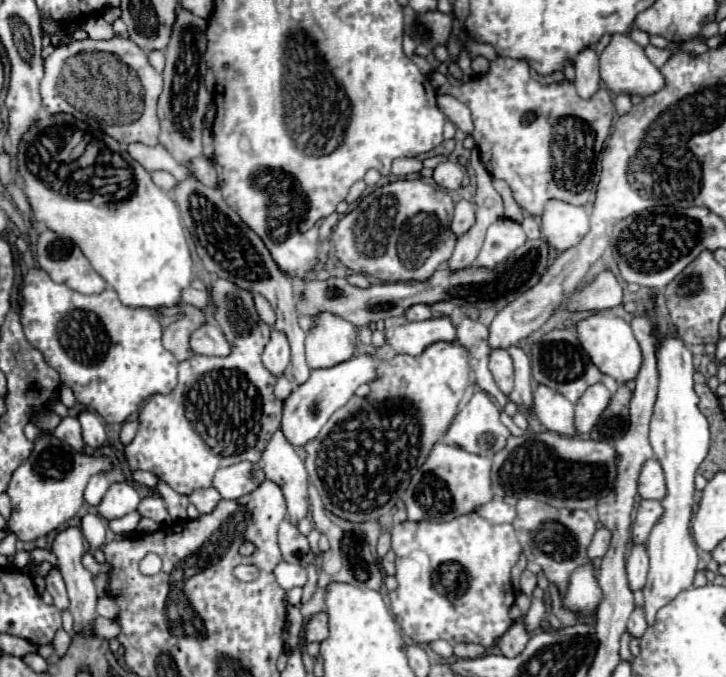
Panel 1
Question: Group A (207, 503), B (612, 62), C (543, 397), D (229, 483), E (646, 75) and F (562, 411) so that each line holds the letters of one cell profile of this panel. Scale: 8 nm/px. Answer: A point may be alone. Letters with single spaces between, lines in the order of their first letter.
A
B E
C F
D

